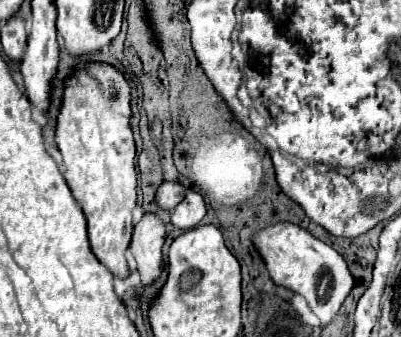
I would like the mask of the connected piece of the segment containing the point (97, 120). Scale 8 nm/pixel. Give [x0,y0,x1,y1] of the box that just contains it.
[56,63,136,279]

